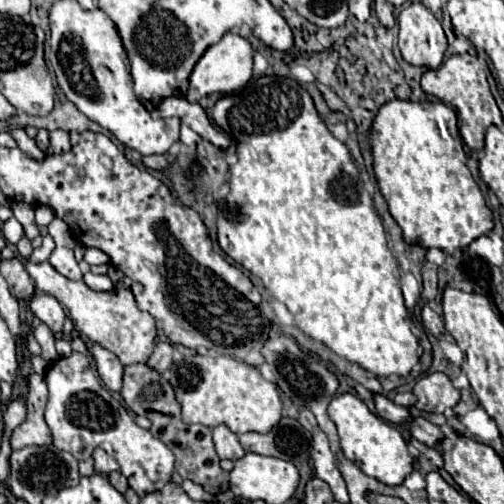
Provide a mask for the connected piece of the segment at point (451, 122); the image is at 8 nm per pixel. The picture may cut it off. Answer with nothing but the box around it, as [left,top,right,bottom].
[371,101,493,253]

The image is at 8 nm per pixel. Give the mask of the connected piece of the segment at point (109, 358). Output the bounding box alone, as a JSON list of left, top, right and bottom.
[91,343,123,391]

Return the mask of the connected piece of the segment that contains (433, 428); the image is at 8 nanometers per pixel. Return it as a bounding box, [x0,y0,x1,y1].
[407,417,445,447]

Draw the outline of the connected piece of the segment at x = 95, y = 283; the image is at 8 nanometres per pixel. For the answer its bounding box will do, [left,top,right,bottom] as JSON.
[83,271,115,291]

